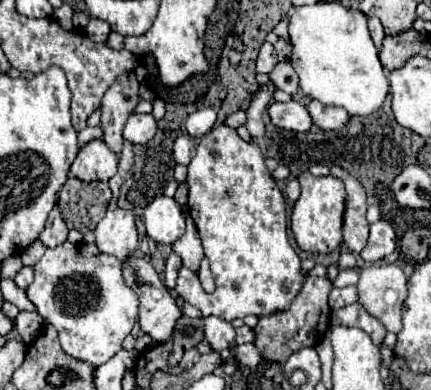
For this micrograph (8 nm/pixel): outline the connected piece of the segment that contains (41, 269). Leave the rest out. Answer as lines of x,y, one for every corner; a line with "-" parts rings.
65,241
55,249
45,249
33,271
35,279
27,287
27,297
39,315
57,329
67,355
97,367
121,351
123,339
137,321
139,301
123,283
117,257
101,253
95,245

